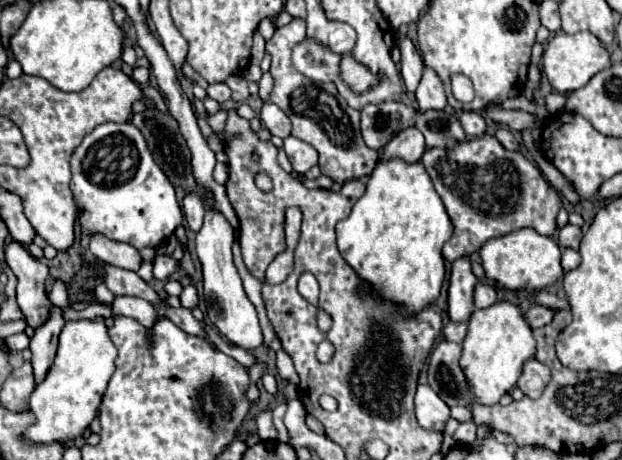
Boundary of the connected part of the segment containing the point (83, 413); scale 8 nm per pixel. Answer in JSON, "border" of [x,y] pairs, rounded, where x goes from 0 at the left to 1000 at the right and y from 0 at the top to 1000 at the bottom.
{"border":[[[164,689],[106,698],[96,724],[96,750],[74,824],[58,837],[48,863],[48,893],[58,902],[58,920],[39,937],[39,954],[51,963],[103,963],[106,954],[122,954],[135,941],[154,902],[164,859],[183,815],[183,785],[190,759],[183,754],[174,711]]]}

